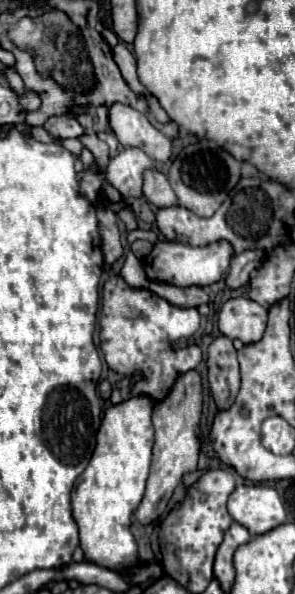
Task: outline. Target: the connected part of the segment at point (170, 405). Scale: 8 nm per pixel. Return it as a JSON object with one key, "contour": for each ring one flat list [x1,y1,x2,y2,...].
{"contour":[[194,370,178,376,170,394,158,404,154,404,154,416,152,416,156,432,154,456,152,456,150,478,146,482,146,494,134,512,138,524,148,526,156,522,160,514,166,510,168,500,172,498,172,492,180,484,182,476,198,468,200,442,196,436,196,428,200,422,200,412,202,412,202,386,200,386,200,374]]}

